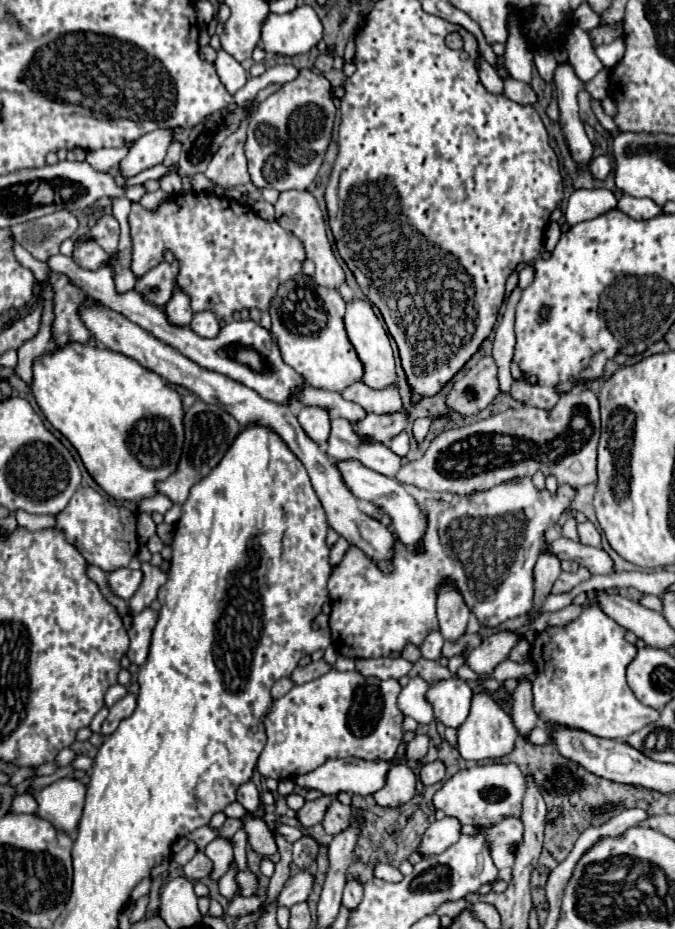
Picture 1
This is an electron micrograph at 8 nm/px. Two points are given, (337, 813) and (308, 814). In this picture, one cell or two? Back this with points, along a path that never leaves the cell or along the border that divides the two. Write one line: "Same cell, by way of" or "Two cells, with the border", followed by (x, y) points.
Two cells, with the border (321, 823), (324, 819), (324, 814), (328, 809), (329, 801), (333, 800), (333, 796)

